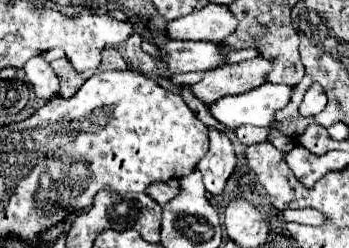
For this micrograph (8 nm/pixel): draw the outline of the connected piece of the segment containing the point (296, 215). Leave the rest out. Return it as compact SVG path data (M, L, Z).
M287 209L283 211L286 222L295 222L304 225L318 226L326 221L325 216L316 209Z

